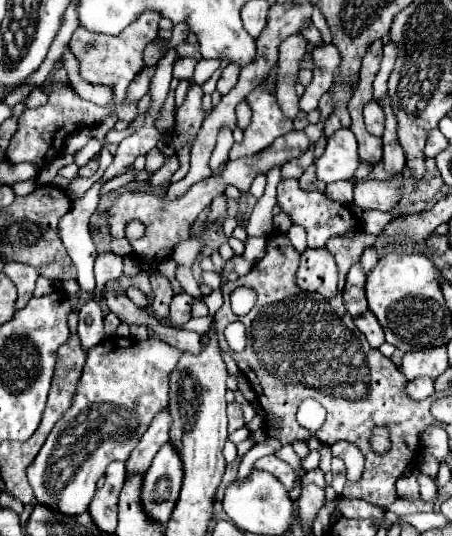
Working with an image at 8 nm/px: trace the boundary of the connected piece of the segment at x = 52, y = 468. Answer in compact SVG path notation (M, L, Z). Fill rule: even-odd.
M119 336L105 338L87 352L73 406L55 424L41 452L27 468L35 498L41 504L63 514L81 514L89 508L95 484L105 474L105 468L113 460L127 460L153 416L167 406L169 374L177 366L179 356L181 350L163 340L149 338L139 342ZM73 452L81 452L85 458L69 480L61 480L61 458Z

